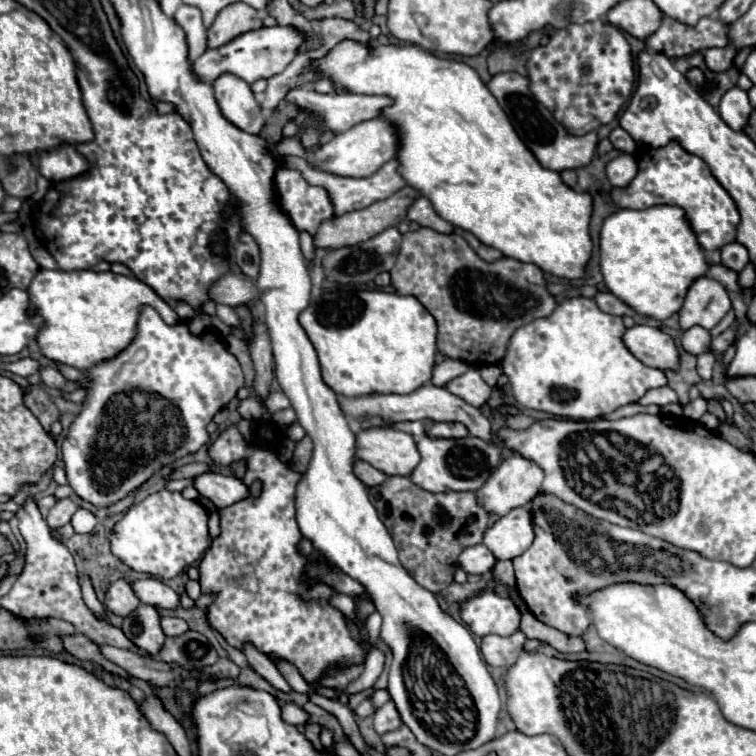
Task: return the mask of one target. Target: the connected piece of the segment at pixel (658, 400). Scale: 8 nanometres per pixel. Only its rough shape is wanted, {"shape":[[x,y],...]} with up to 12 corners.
{"shape":[[670,386],[648,390],[638,404],[666,406],[678,400]]}

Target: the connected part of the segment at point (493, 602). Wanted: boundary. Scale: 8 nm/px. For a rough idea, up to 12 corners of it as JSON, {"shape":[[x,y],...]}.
{"shape":[[490,590],[462,602],[460,618],[476,636],[520,628],[514,602]]}

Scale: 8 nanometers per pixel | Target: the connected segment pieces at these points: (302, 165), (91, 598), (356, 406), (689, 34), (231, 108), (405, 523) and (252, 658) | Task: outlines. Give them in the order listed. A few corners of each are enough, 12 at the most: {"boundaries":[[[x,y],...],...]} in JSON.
{"boundaries":[[[284,158],[310,184],[326,188],[334,214],[362,210],[406,186],[398,162],[368,178],[346,178]],[[80,580],[82,596],[86,606],[98,614],[106,618],[104,606],[98,602],[92,584],[88,580]],[[446,388],[340,398],[346,416],[460,422],[492,442],[490,420]],[[664,16],[646,40],[674,58],[728,46],[726,26],[702,18],[686,26]],[[222,74],[214,96],[240,130],[258,134],[264,112],[248,82]],[[368,492],[402,566],[442,592],[488,528],[474,492]],[[246,644],[244,654],[272,688],[292,692],[286,678],[266,654]]]}

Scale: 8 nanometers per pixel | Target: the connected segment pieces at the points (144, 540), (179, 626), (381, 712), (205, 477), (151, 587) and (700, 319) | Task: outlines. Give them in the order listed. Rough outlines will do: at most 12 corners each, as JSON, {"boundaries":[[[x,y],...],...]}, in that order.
{"boundaries":[[[160,490],[116,524],[110,548],[174,578],[210,544],[208,514]],[[162,618],[166,636],[178,636],[188,630],[182,618]],[[386,702],[374,714],[374,730],[386,734],[402,726],[394,702]],[[198,474],[192,484],[218,508],[248,496],[238,478]],[[156,578],[132,584],[142,604],[174,610],[178,594]],[[698,278],[680,310],[680,328],[712,330],[730,310],[726,288]]]}

